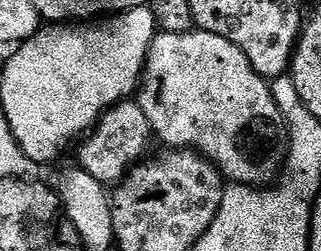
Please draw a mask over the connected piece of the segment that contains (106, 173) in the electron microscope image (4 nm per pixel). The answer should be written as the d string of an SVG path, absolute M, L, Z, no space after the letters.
M128 99L119 102L111 109L106 109L103 116L96 122L89 135L78 142L81 169L100 181L103 186L111 187L123 180L132 165L138 165L148 156L153 134L149 119L145 119L145 111L141 111L138 100Z

